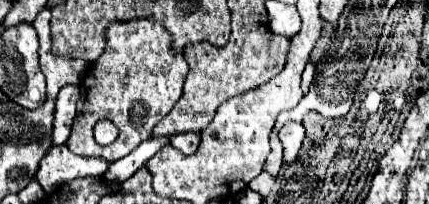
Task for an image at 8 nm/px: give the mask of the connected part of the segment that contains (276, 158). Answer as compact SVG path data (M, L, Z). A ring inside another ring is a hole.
M273 135L273 141L271 141L271 153L269 153L269 157L267 157L267 161L265 161L265 171L269 173L269 175L277 175L279 173L279 169L281 169L281 163L283 163L283 159L281 159L281 143L279 143L279 139Z

